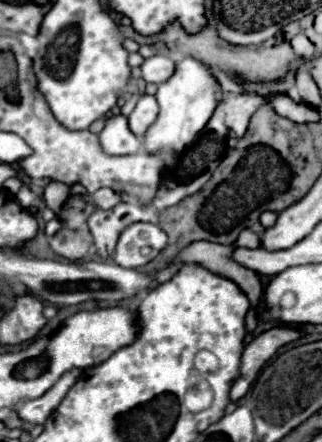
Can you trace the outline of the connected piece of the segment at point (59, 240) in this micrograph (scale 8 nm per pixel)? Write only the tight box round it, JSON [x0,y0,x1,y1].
[49,228,93,260]

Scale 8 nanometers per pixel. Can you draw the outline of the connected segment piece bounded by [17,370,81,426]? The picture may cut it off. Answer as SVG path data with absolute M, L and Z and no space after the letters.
M71 370L71 372L63 374L63 376L59 378L59 382L57 382L49 392L45 392L41 398L27 400L25 404L21 404L21 406L17 408L19 418L21 418L23 422L31 424L31 426L43 424L43 422L51 416L51 412L59 406L59 402L65 398L67 390L75 384L75 380L79 378L79 374L81 374L79 370Z

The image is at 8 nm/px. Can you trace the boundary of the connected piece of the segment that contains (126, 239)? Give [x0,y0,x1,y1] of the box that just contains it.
[115,222,167,268]

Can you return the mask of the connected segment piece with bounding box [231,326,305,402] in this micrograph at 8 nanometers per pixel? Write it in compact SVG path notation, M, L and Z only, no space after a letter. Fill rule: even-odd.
M275 326L263 334L259 334L243 352L241 360L241 376L235 380L231 388L231 400L237 402L245 392L249 390L251 382L263 368L263 364L285 344L301 338L305 332L301 328L289 328L289 326Z

